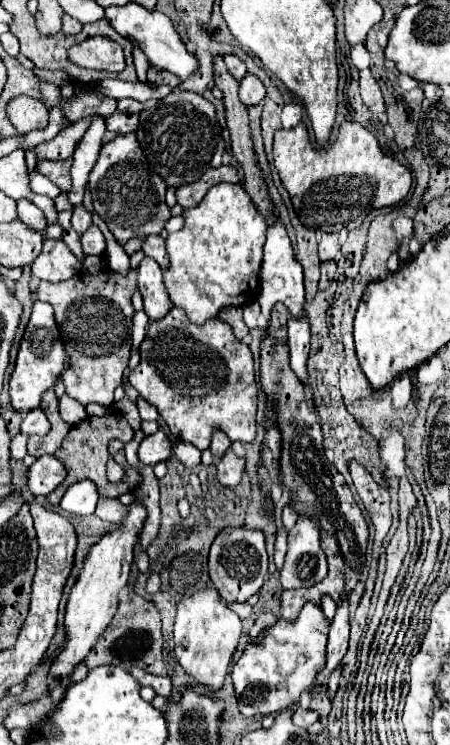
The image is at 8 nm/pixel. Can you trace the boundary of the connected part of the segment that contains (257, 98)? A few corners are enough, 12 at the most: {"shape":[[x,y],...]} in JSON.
{"shape":[[245,74],[239,96],[245,106],[265,98],[265,86],[255,74]]}

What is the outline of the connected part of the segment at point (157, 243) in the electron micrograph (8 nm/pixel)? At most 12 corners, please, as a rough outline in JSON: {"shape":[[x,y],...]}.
{"shape":[[145,236],[143,252],[161,266],[169,268],[165,240]]}

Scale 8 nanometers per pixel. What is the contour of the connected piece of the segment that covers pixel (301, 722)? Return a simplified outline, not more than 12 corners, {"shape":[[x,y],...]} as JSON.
{"shape":[[297,708],[293,714],[293,724],[309,728],[319,720],[315,710]]}

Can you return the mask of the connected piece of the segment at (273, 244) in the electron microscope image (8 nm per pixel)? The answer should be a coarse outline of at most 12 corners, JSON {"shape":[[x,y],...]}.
{"shape":[[281,220],[267,230],[259,272],[261,313],[283,302],[305,316],[303,268]]}

